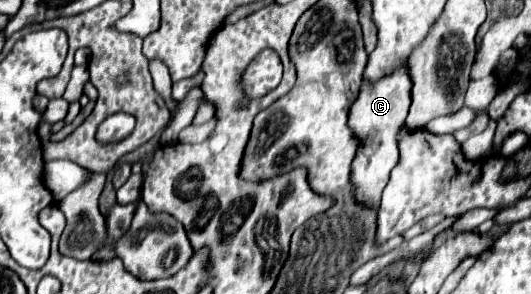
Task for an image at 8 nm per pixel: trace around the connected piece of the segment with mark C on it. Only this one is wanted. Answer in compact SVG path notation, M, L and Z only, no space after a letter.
M406 63L394 69L388 77L382 77L380 81L370 83L364 79L360 85L358 99L350 109L348 125L352 127L354 135L360 139L360 147L352 163L352 187L356 189L356 197L374 209L380 207L382 191L398 159L396 137L410 109L410 89L412 89L412 81L408 81L408 63Z

